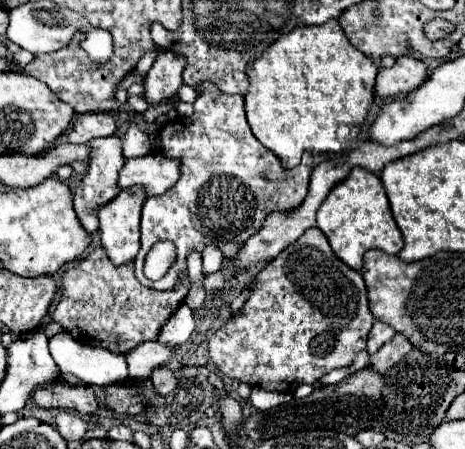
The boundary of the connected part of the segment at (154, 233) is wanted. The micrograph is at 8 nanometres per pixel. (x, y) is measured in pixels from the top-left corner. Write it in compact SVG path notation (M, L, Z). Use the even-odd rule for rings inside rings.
M208 82L202 86L204 86L204 92L194 102L194 114L190 118L176 118L160 130L160 152L166 154L168 158L178 158L182 162L182 176L176 182L176 186L172 186L172 190L160 196L148 198L142 208L142 248L134 260L134 268L136 268L136 278L140 280L140 284L154 290L174 290L178 284L178 278L186 274L188 270L186 266L188 254L194 250L202 252L208 244L220 248L224 260L232 260L242 248L242 244L262 228L262 222L266 220L270 212L290 210L298 206L306 198L306 192L308 192L308 182L310 182L310 172L312 172L312 154L306 152L302 156L302 162L296 168L284 172L278 158L254 138L246 122L246 114L244 114L244 96L222 94L216 86ZM160 240L170 240L176 244L178 262L168 270L168 274L162 280L152 282L144 276L142 266L144 266L144 258L148 250Z

